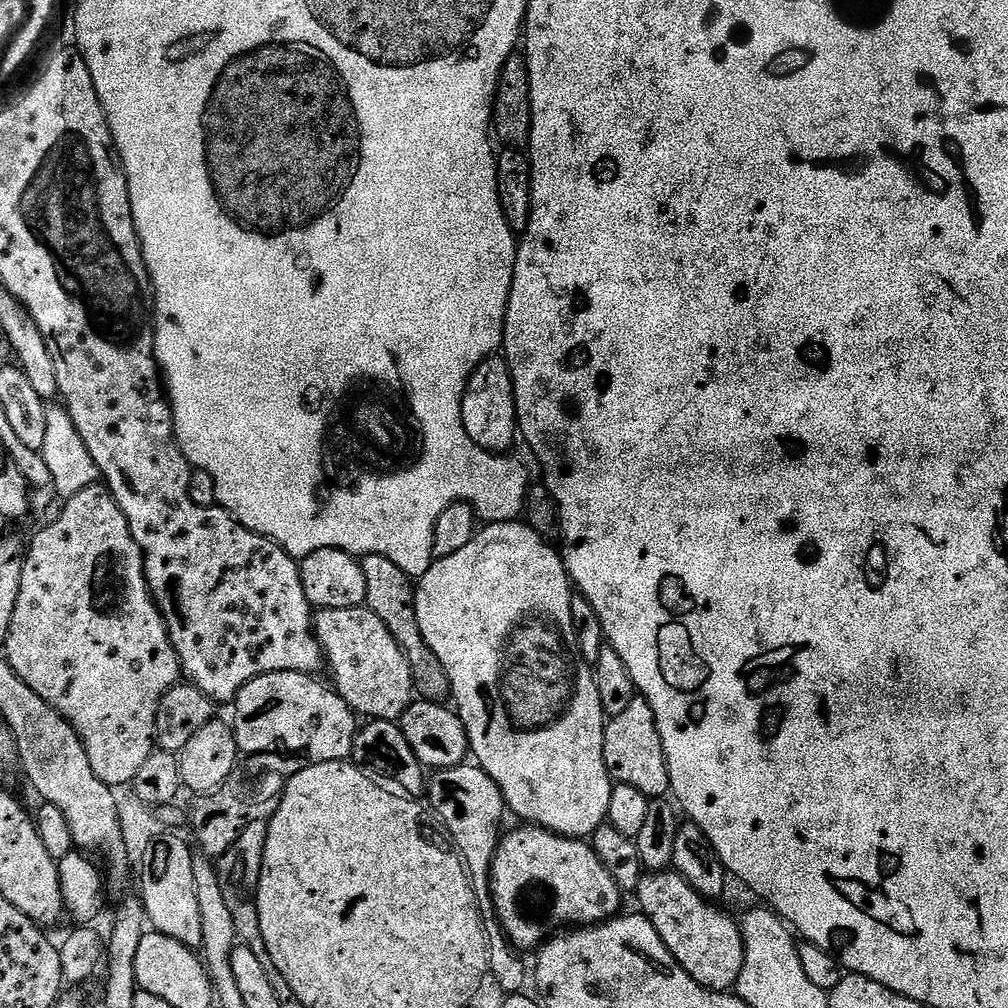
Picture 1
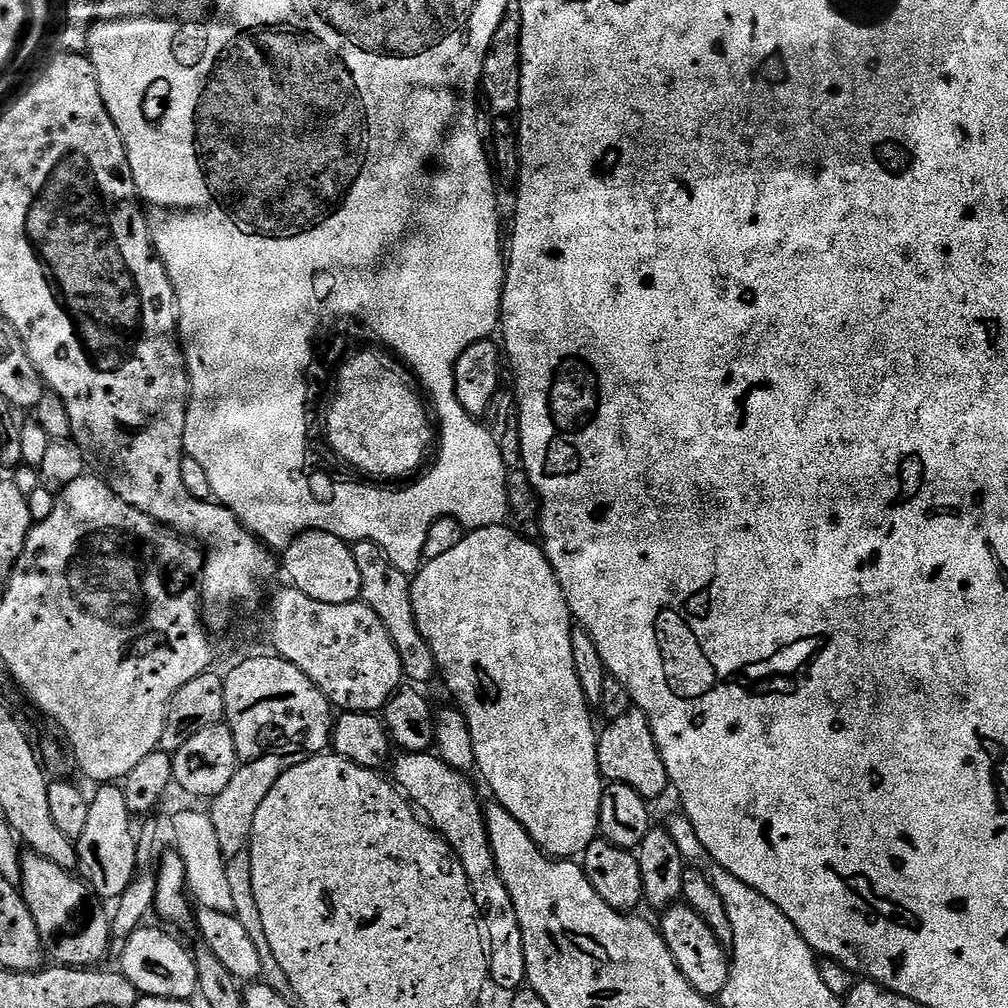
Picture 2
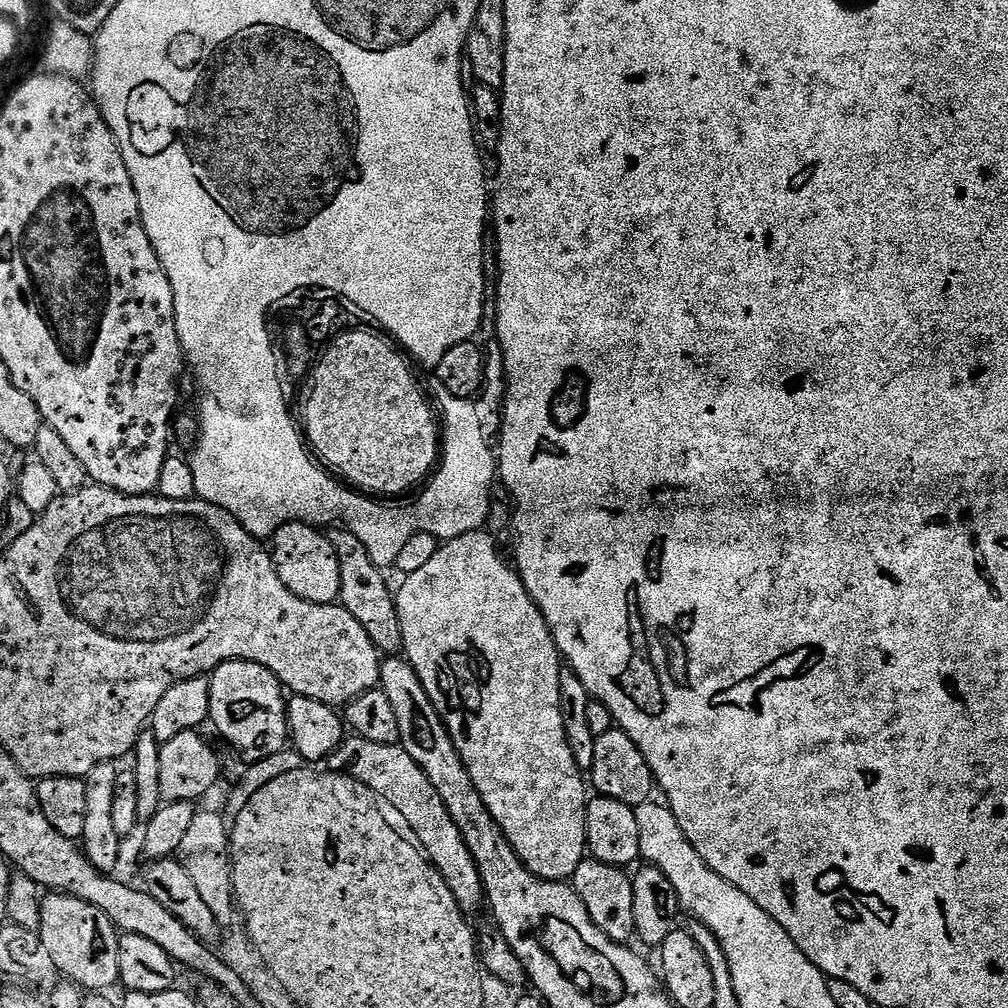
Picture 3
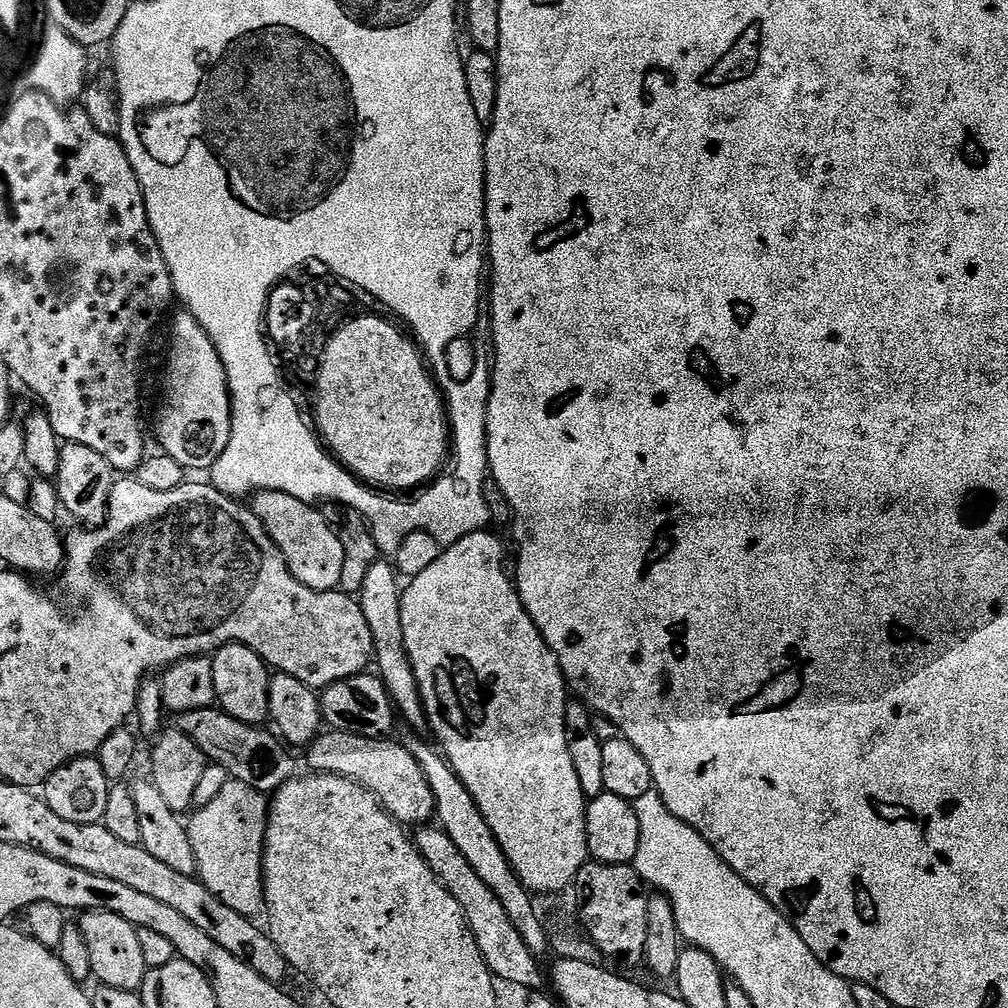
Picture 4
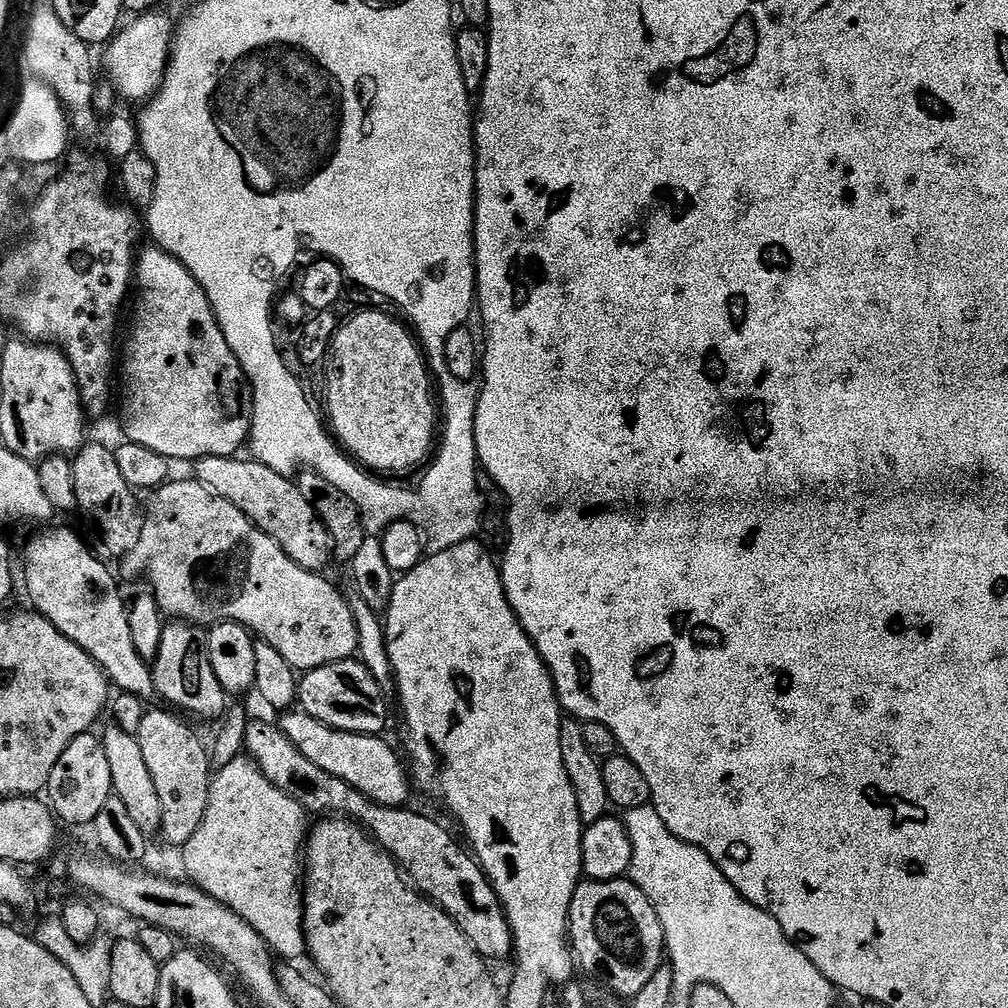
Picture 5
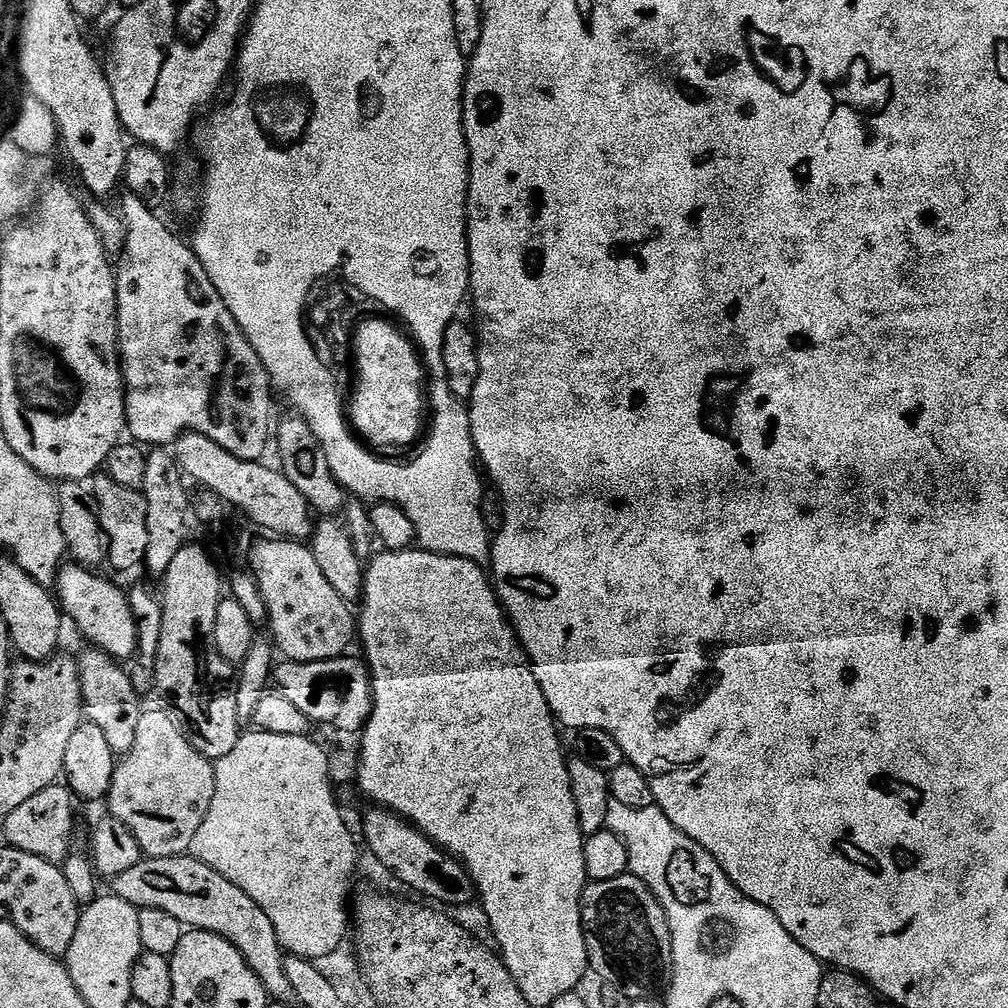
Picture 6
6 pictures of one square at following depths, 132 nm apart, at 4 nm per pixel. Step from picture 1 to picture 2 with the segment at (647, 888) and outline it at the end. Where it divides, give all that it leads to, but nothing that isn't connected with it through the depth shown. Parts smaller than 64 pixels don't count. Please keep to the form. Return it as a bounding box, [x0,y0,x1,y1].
[658,902,730,998]

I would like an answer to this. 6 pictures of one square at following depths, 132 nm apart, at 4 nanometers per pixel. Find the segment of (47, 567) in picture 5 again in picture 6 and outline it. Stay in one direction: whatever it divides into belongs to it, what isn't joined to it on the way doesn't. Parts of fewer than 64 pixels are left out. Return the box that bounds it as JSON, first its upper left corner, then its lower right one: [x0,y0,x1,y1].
[54,562,136,662]

